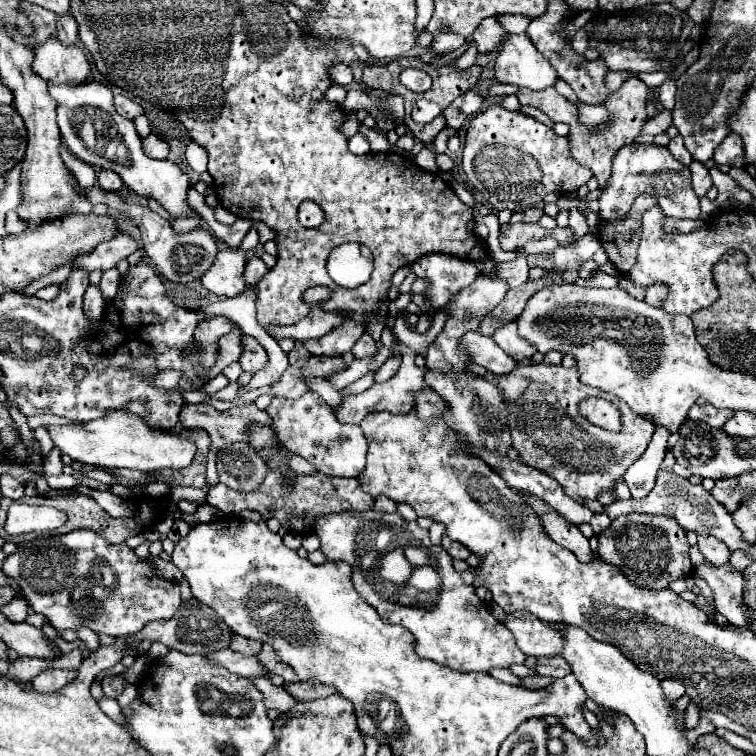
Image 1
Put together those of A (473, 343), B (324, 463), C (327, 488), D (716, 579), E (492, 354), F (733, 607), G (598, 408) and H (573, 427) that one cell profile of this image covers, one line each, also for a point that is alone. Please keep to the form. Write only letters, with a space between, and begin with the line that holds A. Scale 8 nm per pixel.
A E
B
C
D F
G
H

